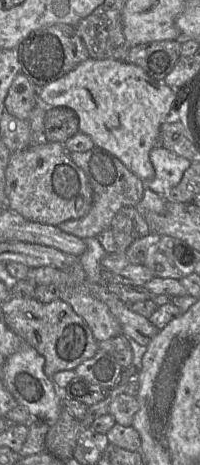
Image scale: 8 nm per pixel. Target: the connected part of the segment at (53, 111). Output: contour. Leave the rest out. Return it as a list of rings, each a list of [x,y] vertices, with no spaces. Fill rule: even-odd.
[[[47,107],[43,141],[64,143],[79,131],[75,111],[67,107]]]

